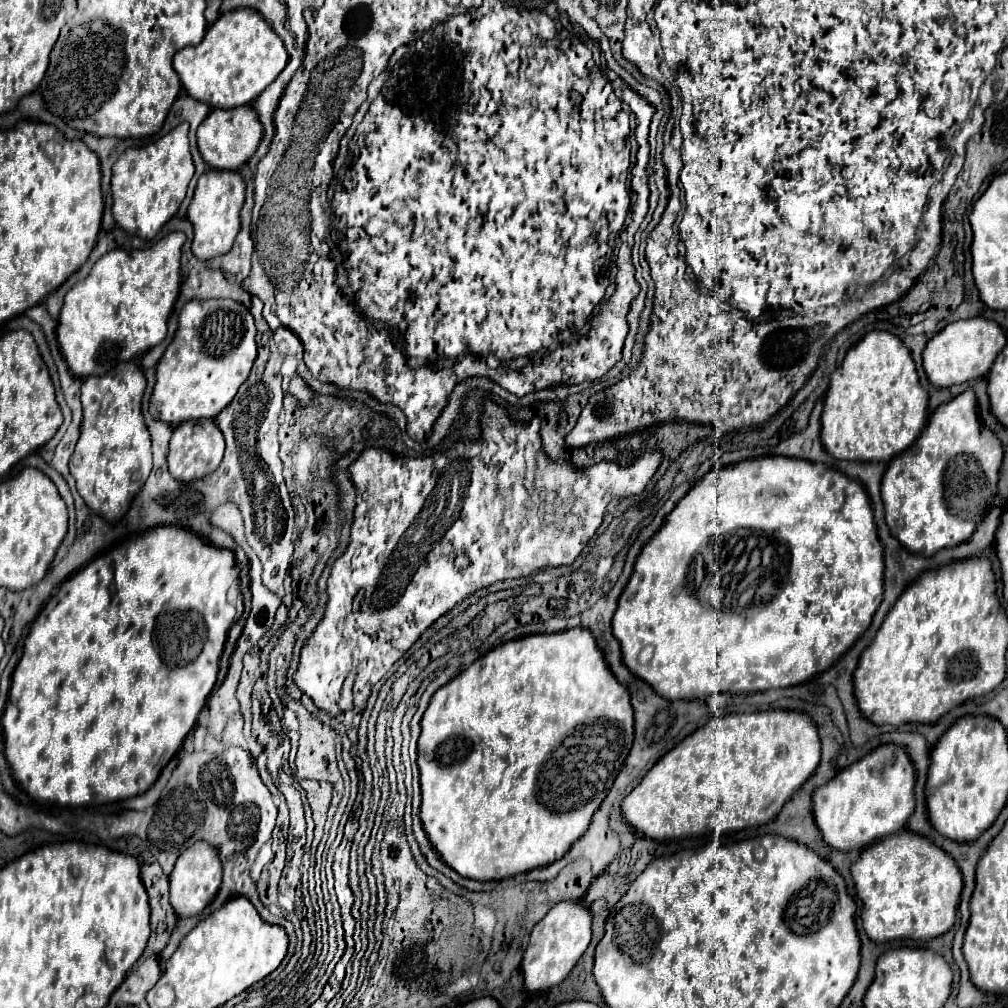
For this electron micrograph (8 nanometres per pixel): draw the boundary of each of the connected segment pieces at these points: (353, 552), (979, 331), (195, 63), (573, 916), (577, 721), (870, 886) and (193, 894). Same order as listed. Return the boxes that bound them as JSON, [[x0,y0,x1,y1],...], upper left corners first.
[[293,400,663,732],[923,318,1007,388],[173,8,287,108],[521,902,591,992],[417,628,633,880],[851,830,963,942],[169,842,221,918]]

